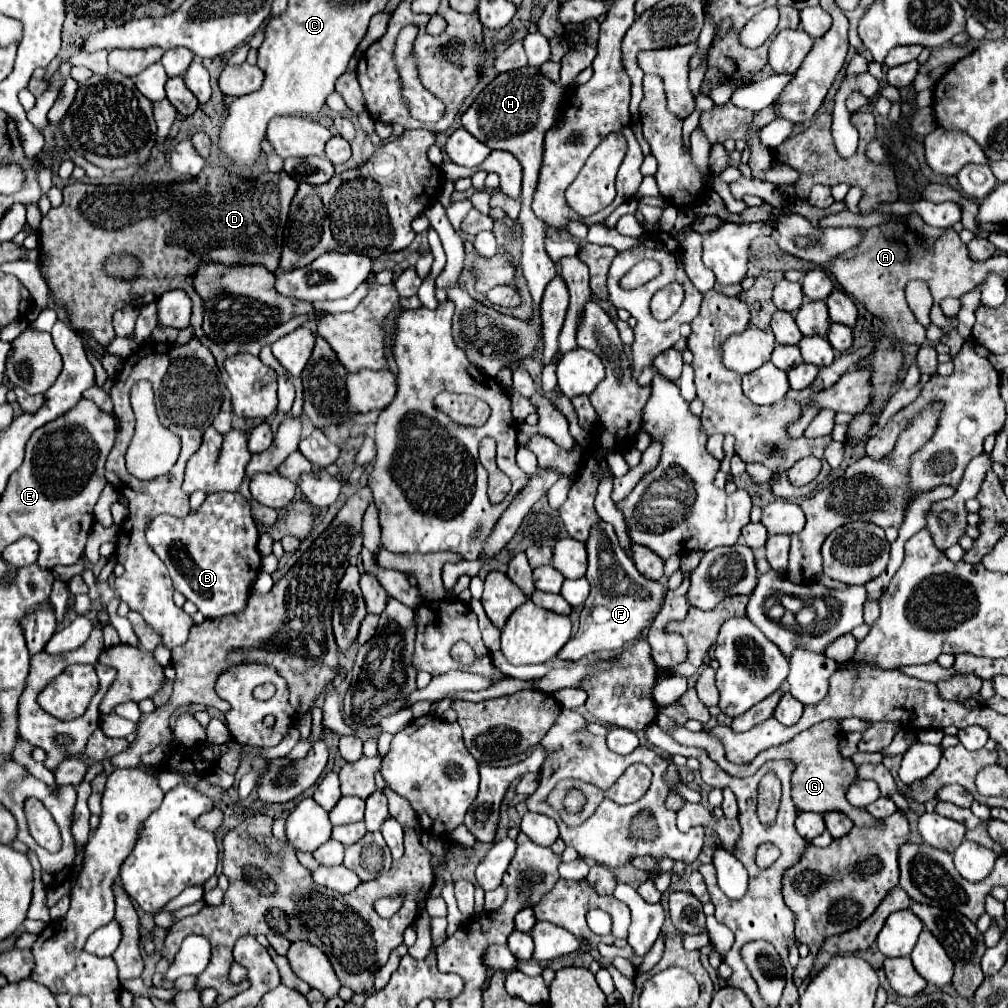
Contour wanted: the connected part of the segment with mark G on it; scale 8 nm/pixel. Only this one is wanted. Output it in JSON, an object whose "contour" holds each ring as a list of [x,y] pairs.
{"contour":[[[824,720],[820,724],[814,724],[812,728],[800,732],[798,736],[792,738],[792,742],[788,744],[780,744],[776,748],[768,748],[764,752],[760,752],[752,762],[744,764],[744,766],[738,766],[730,760],[726,760],[726,754],[724,754],[724,748],[722,744],[704,734],[704,732],[690,732],[686,728],[680,728],[680,726],[674,726],[670,728],[670,736],[678,742],[678,744],[684,744],[684,746],[696,746],[696,748],[704,748],[710,758],[730,776],[736,776],[736,778],[750,778],[756,774],[756,770],[770,758],[792,758],[794,764],[796,764],[796,770],[794,770],[794,804],[798,810],[806,810],[806,812],[818,812],[818,814],[824,814],[824,812],[830,812],[830,810],[838,810],[838,812],[844,812],[856,826],[876,826],[878,820],[874,820],[874,816],[868,816],[866,810],[858,810],[854,808],[848,800],[846,800],[846,790],[848,786],[856,780],[856,766],[850,758],[844,758],[840,754],[840,738],[842,738],[842,726],[840,726],[842,720]]]}

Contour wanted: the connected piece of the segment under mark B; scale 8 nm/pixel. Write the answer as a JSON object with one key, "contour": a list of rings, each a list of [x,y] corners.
{"contour":[[[238,490],[236,492],[208,494],[204,504],[198,508],[198,512],[190,512],[184,518],[174,518],[168,514],[156,516],[152,520],[152,526],[148,526],[146,540],[152,546],[152,550],[166,564],[170,578],[174,582],[174,588],[180,594],[184,594],[186,600],[194,602],[206,618],[234,614],[246,606],[250,586],[260,572],[260,554],[256,550],[258,530],[256,530],[256,524],[252,520],[250,504],[244,496],[240,496]]]}

